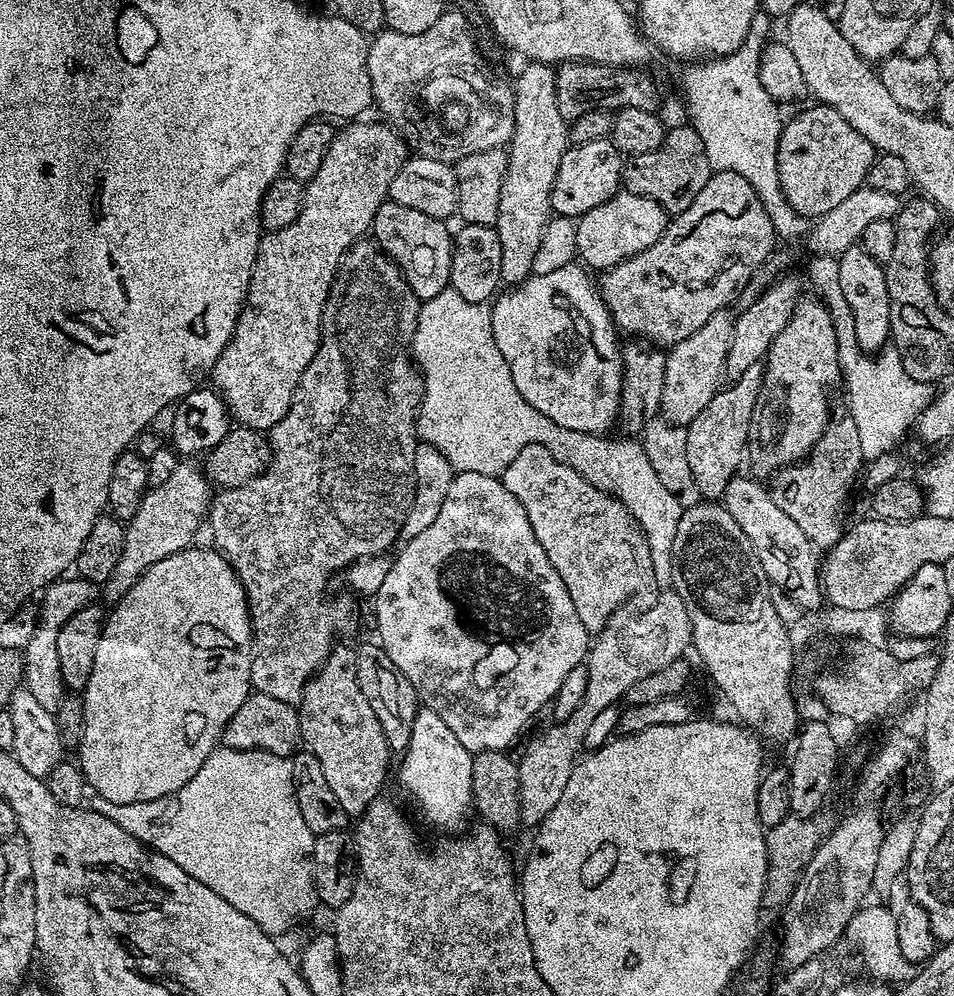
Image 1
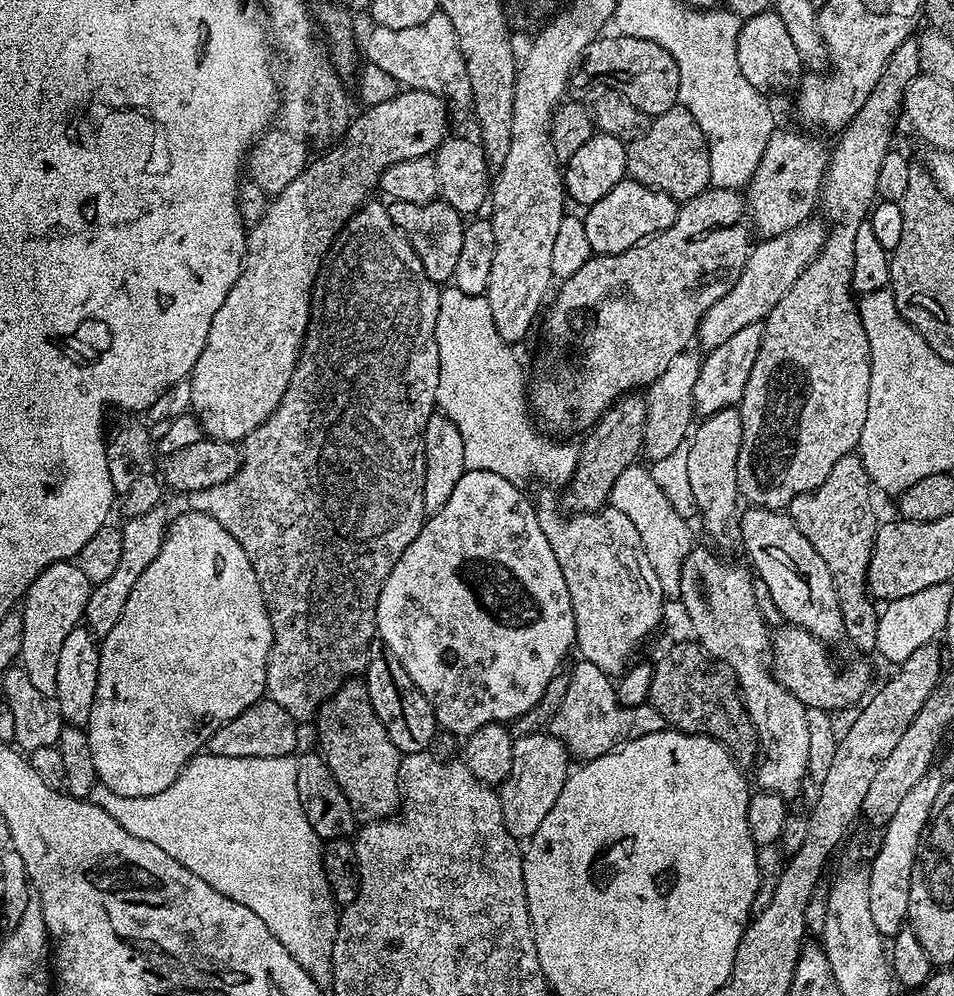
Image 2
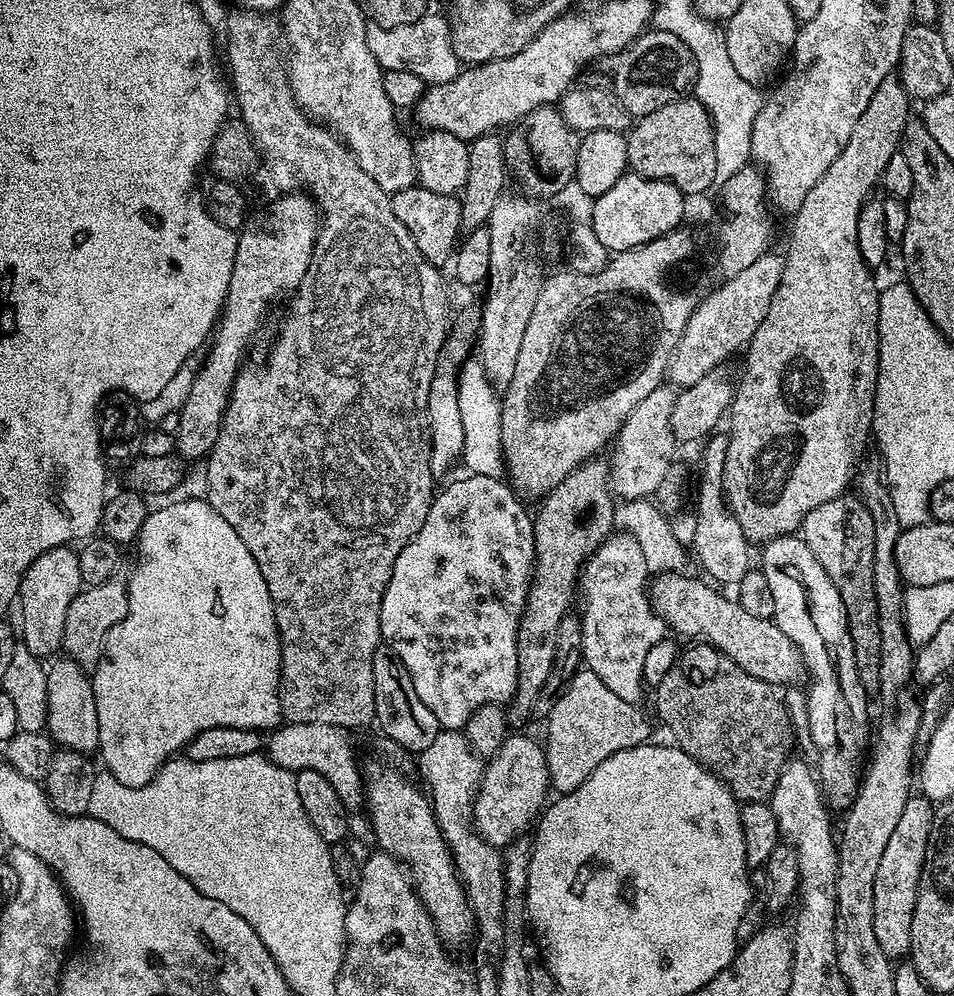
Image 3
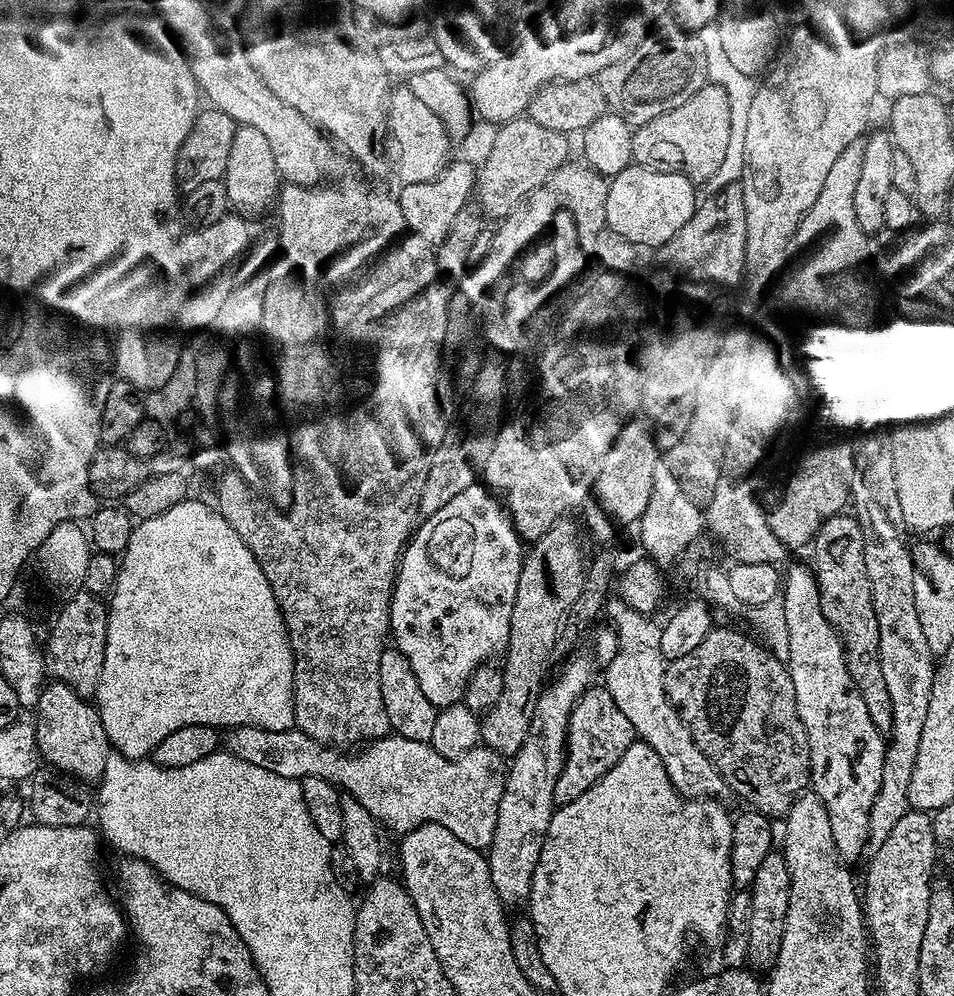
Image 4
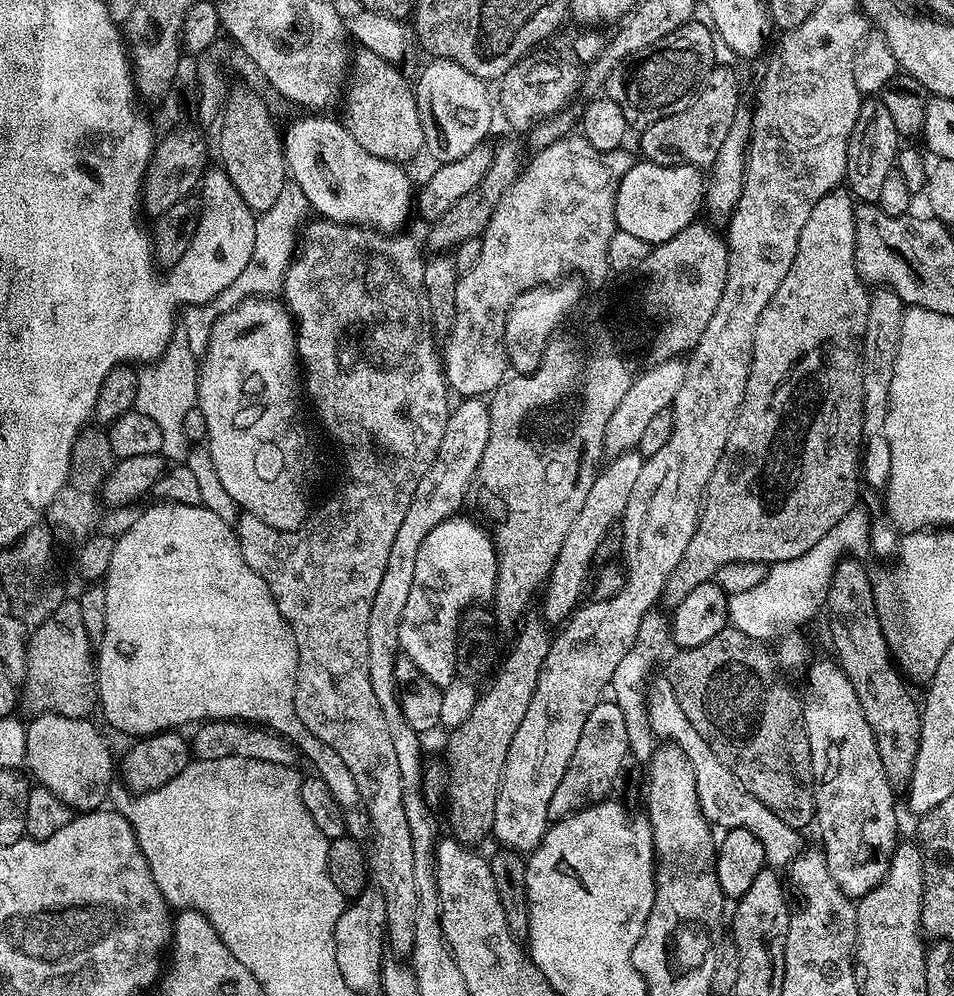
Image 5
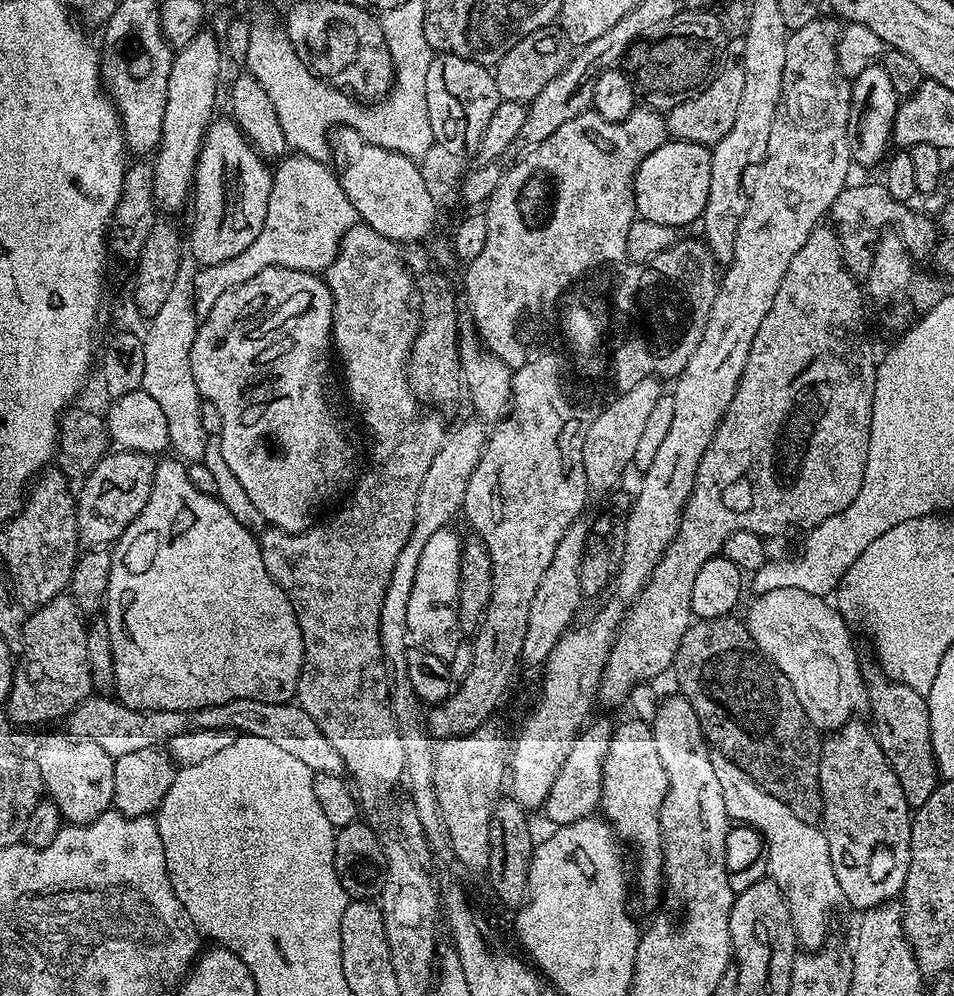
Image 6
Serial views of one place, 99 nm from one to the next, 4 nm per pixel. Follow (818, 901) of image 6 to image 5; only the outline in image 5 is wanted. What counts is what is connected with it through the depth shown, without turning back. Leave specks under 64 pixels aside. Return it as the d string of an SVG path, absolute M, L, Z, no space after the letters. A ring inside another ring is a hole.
M667 679L655 680L651 681L646 693L648 721L652 727L653 737L664 742L674 738L675 743L679 744L680 749L686 754L686 758L690 758L690 766L694 766L700 808L705 816L713 825L719 826L721 824L721 829L724 830L749 828L754 834L758 834L758 838L766 850L766 861L769 865L791 865L802 851L801 833L789 826L779 814L765 806L761 800L754 798L754 794L745 790L743 782L733 774L727 764L722 762L722 758L718 758L718 754L714 754L714 750L706 742L706 738L702 738L698 734L698 730L694 730L690 718L686 718L686 714Z

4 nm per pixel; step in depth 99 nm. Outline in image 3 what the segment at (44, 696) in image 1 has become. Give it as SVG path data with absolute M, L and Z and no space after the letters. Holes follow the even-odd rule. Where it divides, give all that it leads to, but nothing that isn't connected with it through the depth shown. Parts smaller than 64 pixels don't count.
M64 545L52 547L31 563L23 574L17 592L18 608L22 620L22 646L39 658L55 655L64 641L66 613L70 603L83 588L81 571L78 568L77 551Z

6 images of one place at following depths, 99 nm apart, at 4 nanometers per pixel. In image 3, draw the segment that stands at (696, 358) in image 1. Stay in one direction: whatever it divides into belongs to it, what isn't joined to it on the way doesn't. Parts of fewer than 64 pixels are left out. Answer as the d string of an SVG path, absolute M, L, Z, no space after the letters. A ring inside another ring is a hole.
M671 387L655 388L624 420L616 433L610 455L610 487L621 501L642 500L657 495L660 483L674 465L672 455L678 449L678 441L672 433L672 411L676 392Z

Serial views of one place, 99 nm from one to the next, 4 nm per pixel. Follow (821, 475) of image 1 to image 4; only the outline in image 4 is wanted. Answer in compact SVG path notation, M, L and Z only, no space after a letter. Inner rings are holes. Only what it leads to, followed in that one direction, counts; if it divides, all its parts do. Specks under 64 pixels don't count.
M855 515L832 516L816 532L810 551L812 551L810 567L816 574L822 614L826 614L826 618L834 625L836 633L844 644L850 678L858 694L862 694L862 702L866 702L870 722L874 722L880 733L891 733L890 693L886 690L886 682L882 678L878 659L878 618L874 614L874 602L870 598L870 578L866 578L864 527Z

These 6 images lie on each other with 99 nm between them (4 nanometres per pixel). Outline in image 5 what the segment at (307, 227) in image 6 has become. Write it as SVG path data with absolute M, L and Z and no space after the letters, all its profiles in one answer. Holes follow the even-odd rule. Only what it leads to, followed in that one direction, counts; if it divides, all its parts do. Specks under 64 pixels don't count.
M292 182L283 188L281 193L278 194L277 201L269 209L259 213L256 222L256 245L254 246L254 254L250 258L246 270L242 270L242 274L238 274L238 278L234 278L234 282L230 282L230 286L220 292L218 304L221 304L219 306L221 309L227 310L232 307L235 301L253 295L259 289L256 287L267 276L276 276L276 278L283 277L284 273L288 271L288 265L294 259L294 249L298 244L296 219L299 216L306 215L307 212L310 212L310 201L304 195L304 191L295 182Z

